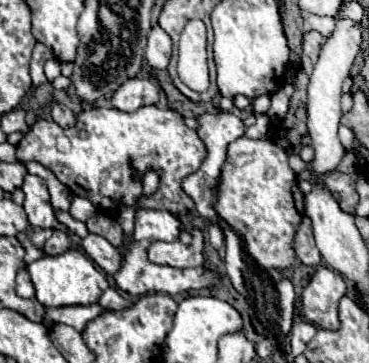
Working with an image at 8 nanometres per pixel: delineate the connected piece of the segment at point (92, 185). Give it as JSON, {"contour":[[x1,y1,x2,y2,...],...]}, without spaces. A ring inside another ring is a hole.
{"contour":[[145,105,133,113,111,107,91,107,77,115,73,129,61,129,55,121,37,121,17,145,17,159,23,163,37,161,47,167,73,195,81,195,99,205,101,211,115,215,117,205,139,203,139,207,167,209,175,215,193,207,193,201,183,193,181,179,199,169,205,159,205,145,195,129,183,123,177,111],[65,135,71,141,69,151,57,149,57,137],[131,165,145,173,149,167,161,171,161,183,153,197,141,199,141,183,131,177]]}

